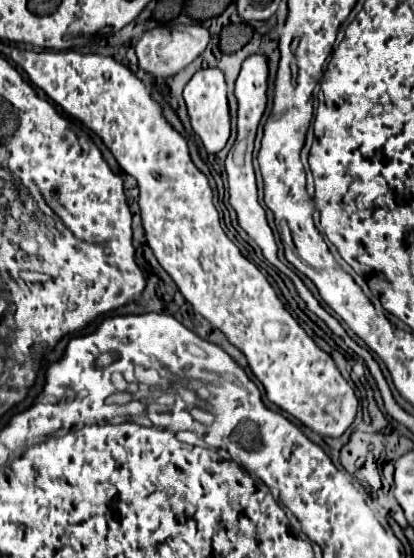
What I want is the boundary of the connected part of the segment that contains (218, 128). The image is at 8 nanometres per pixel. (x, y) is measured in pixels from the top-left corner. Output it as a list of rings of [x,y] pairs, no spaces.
[[[203,68],[195,72],[195,76],[187,82],[183,90],[183,98],[189,110],[193,132],[201,138],[205,150],[209,154],[217,154],[225,148],[231,132],[231,112],[229,112],[229,100],[227,100],[227,84],[225,74],[219,68]]]

